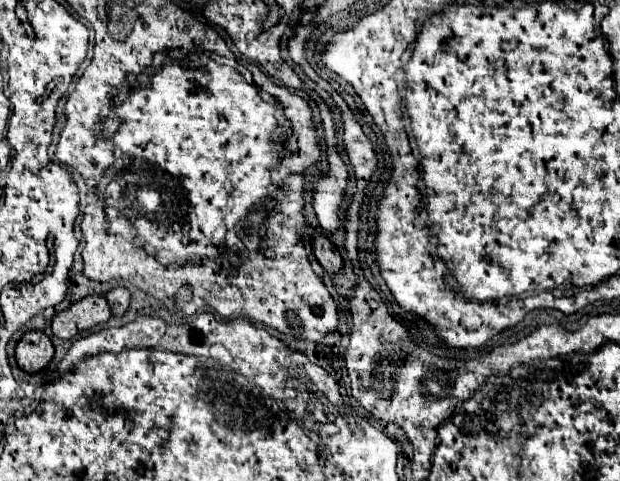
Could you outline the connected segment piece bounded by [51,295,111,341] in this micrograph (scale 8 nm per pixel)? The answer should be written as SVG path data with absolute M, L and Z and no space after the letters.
M89 295L79 303L73 303L69 309L61 311L57 317L53 317L51 329L53 335L67 341L75 337L81 329L89 329L93 325L107 323L111 317L111 309L105 301L105 297Z

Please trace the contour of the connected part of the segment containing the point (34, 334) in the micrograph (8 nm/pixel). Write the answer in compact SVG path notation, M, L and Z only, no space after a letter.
M27 331L15 349L19 367L29 375L41 373L53 359L53 353L55 353L53 343L41 331Z

